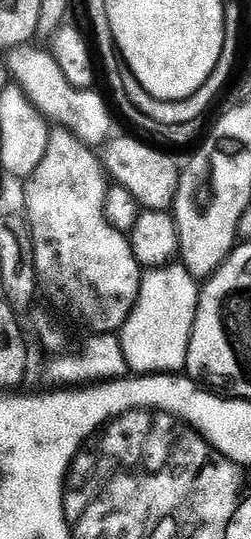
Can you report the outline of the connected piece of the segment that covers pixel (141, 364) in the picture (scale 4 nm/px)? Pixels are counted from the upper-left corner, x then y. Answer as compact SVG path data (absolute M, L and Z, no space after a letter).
M169 262L143 273L136 305L118 333L133 373L176 374L187 365L200 293L197 277L192 276L183 263Z

